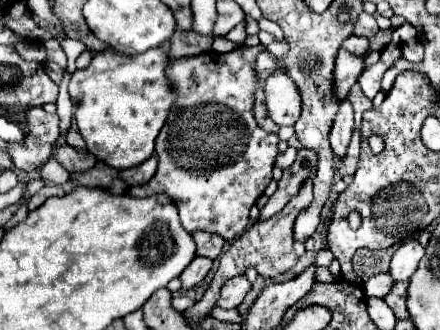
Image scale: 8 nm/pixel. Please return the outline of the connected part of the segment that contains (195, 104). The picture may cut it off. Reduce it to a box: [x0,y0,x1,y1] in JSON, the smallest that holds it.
[129,45,279,239]

